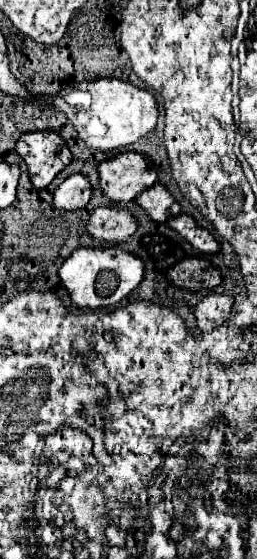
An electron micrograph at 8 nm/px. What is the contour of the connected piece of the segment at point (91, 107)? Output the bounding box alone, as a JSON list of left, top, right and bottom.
[55,79,159,151]

